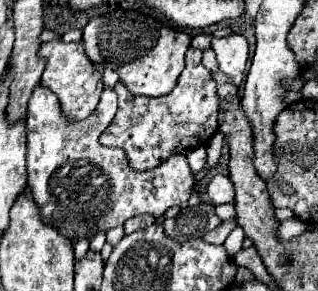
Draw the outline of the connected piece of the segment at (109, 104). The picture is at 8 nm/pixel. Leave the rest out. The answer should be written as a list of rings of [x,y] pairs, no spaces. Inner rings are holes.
[[[38,82],[32,90],[32,98],[28,100],[28,186],[32,190],[34,202],[40,206],[40,212],[46,222],[52,222],[54,228],[64,232],[66,238],[78,240],[82,236],[92,238],[98,230],[110,230],[118,224],[124,224],[128,218],[138,214],[152,214],[154,218],[164,216],[164,212],[172,206],[180,206],[188,200],[194,178],[188,166],[186,156],[170,156],[158,168],[150,172],[138,172],[128,166],[128,158],[124,150],[116,150],[110,146],[102,146],[98,142],[102,130],[114,120],[118,100],[116,92],[104,88],[96,110],[84,120],[66,120],[62,108],[58,106],[58,98],[52,90],[48,90],[42,82]]]

